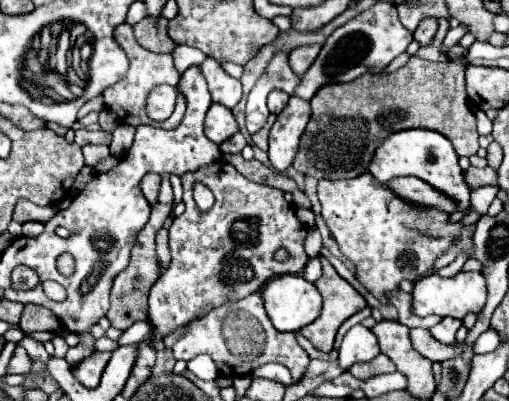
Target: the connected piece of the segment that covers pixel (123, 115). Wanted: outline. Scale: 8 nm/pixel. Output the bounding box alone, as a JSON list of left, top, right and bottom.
[102,23,186,129]

